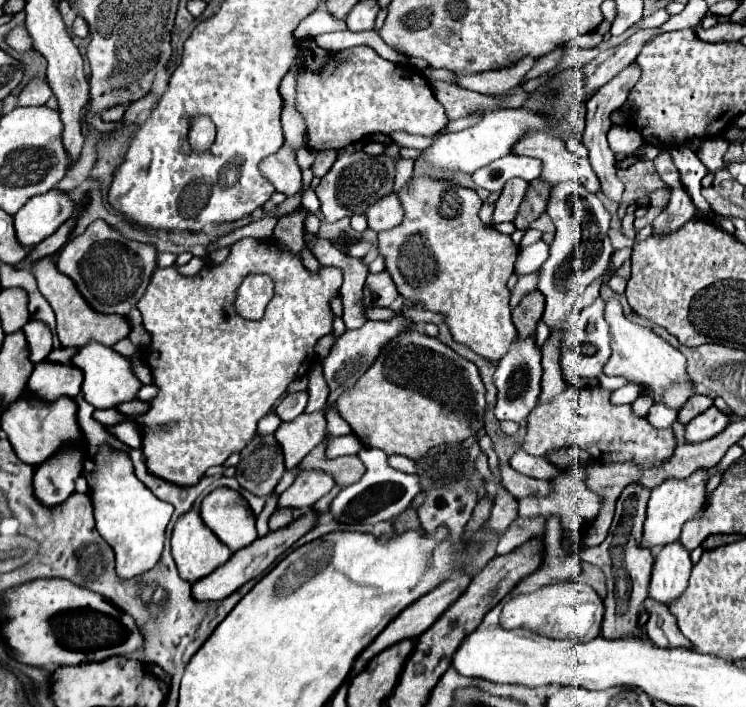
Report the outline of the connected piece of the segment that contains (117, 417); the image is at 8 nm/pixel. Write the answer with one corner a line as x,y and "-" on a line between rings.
108,408
108,410
94,410
94,418
104,426
114,426
124,420
124,414
120,414
116,408

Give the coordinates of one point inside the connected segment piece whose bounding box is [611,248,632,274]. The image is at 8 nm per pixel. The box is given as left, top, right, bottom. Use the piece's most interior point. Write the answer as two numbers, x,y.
619,256

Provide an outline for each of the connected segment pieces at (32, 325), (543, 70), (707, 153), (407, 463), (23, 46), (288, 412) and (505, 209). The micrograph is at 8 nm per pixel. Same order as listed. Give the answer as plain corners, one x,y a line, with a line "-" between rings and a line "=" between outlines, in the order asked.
30,320
22,330
28,342
28,358
32,364
42,362
52,350
52,332
38,320
=
557,48
554,51
544,55
536,61
534,66
525,76
525,80
534,79
547,74
553,70
559,63
563,54
562,48
=
706,138
700,142
696,154
700,158
700,162
710,170
710,172
718,172
724,168
724,152
728,150
728,142
724,138
=
392,456
392,458
388,458
388,462
390,462
392,468
402,470
402,472
414,472
416,470
416,462
412,462
408,458
396,458
396,456
=
16,26
14,30
10,30
10,32
4,36
4,40
6,40
6,44
8,44
10,48
14,48
14,50
18,50
18,52
28,52
28,50
34,48
34,46
32,46
32,38
30,38
30,34
28,34
28,30
26,30
24,26
=
296,392
296,394
288,394
276,408
276,416
282,420
282,422
290,422
294,420
296,416
300,416
304,412
308,404
308,394
306,392
=
512,178
510,182
506,182
496,208
494,208
494,218
492,218
492,226
500,224
500,222
512,222
516,218
518,206
522,202
522,192
528,188
528,182
522,178

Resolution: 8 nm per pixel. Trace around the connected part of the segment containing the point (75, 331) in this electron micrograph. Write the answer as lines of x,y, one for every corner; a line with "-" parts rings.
42,258
38,262
34,262
30,266
30,270
34,272
36,280
38,280
38,288
42,292
42,296
50,302
54,314
56,314
56,334
60,338
60,344
66,348
66,346
74,346
74,348
80,348
84,346
84,342
90,342
90,340
96,340
104,346
114,346
118,340
126,338
128,332
130,332
130,326
124,318
120,316
106,316
106,314
96,314
78,294
76,286
72,286
72,280
68,280
64,274
60,274
56,270
56,264
54,260
50,258

